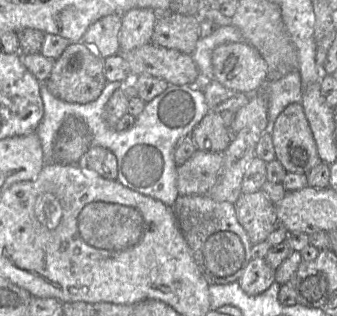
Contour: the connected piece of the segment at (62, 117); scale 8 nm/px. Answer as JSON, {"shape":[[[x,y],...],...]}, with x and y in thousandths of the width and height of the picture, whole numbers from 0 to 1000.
{"shape":[[[315,259],[294,307],[255,329],[199,326],[160,307],[136,263],[119,266],[128,323],[128,367],[107,408],[136,513],[154,513],[157,462],[190,383],[228,370],[252,386],[270,427],[270,465],[323,472],[347,503],[347,573],[365,589],[445,620],[510,661],[525,630],[522,516],[513,475],[525,446],[564,427],[576,402],[620,354],[605,301],[591,278],[561,269],[501,266],[469,304],[436,323],[427,348],[404,370],[401,389],[377,415],[347,418],[309,380],[309,339],[332,294],[380,259]]]}

